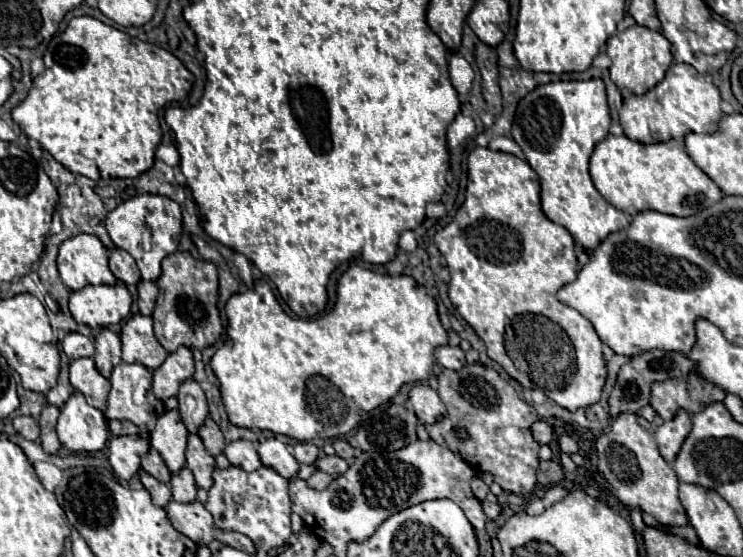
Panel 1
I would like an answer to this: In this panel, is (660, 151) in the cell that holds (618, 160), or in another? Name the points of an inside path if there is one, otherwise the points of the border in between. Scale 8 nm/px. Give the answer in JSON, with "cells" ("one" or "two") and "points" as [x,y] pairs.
{"cells":"one","points":[[648,172],[653,155]]}

